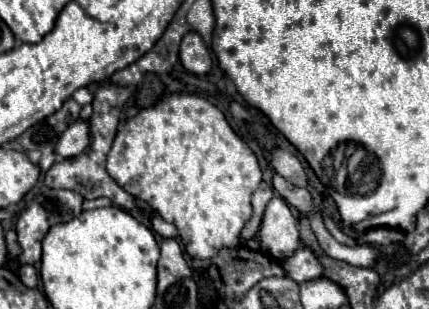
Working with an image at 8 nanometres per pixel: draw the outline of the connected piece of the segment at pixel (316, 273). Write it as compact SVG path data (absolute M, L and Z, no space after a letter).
M299 248L291 258L281 260L281 266L285 270L285 276L293 282L305 282L305 280L317 280L323 276L323 266L315 258L315 254L309 248Z

